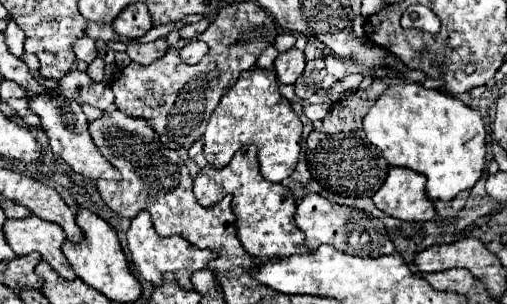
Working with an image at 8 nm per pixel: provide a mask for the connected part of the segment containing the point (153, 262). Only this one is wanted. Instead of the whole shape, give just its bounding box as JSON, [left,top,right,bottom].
[127,212,217,288]

